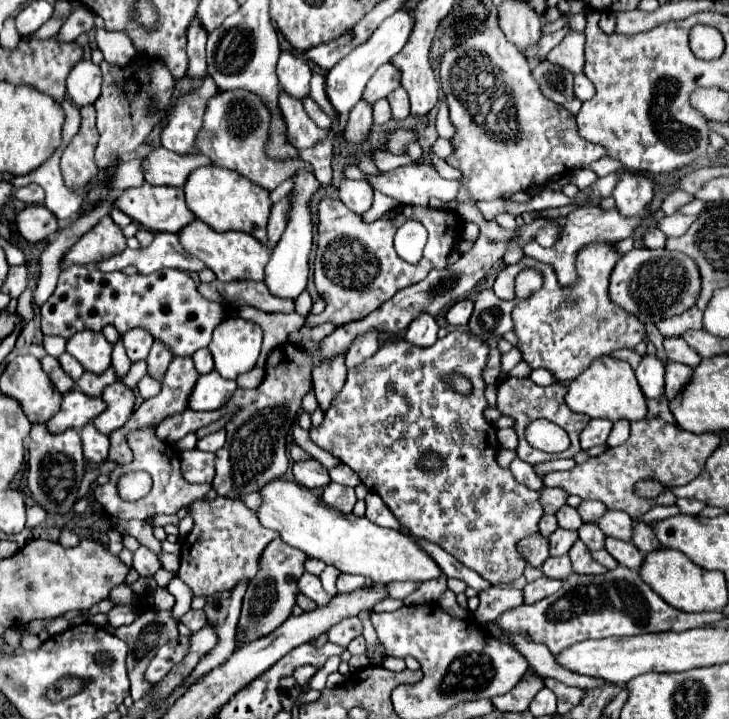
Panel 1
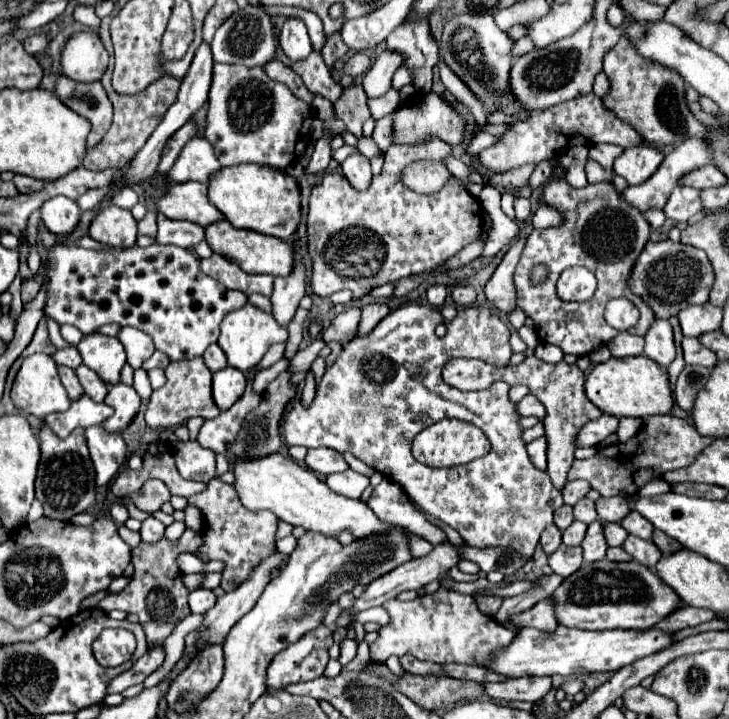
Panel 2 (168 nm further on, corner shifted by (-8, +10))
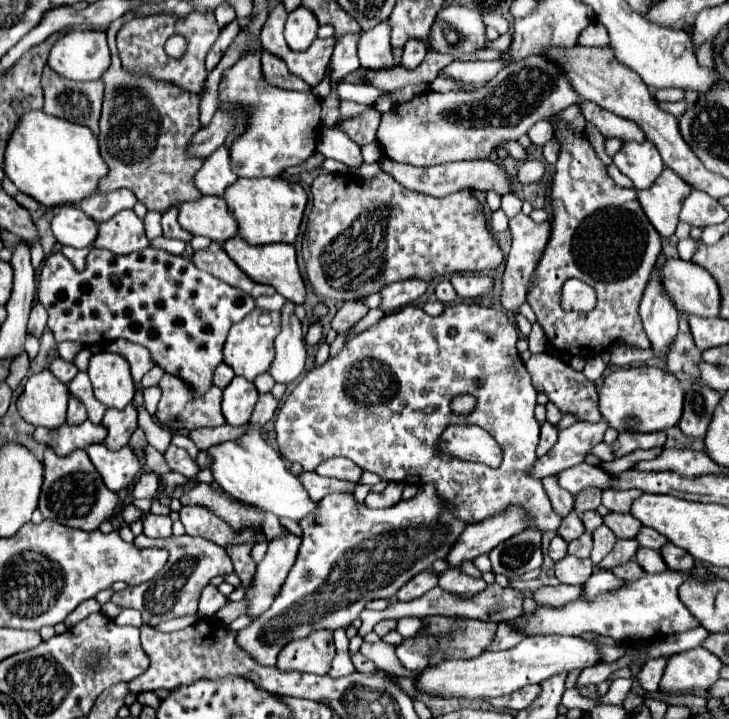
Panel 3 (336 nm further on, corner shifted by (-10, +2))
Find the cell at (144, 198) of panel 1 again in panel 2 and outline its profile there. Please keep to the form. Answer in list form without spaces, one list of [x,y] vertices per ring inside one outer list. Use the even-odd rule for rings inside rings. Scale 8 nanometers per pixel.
[[[200,182],[172,184],[158,200],[158,212],[170,220],[188,220],[204,228],[224,220],[224,214],[208,200],[208,186]]]

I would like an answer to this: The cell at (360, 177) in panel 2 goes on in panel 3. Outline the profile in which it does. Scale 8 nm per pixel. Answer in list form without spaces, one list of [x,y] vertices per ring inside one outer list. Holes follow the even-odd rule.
[[[322,128],[318,152],[322,152],[326,158],[334,156],[334,160],[340,160],[350,168],[360,168],[364,164],[360,146],[352,142],[340,128]]]

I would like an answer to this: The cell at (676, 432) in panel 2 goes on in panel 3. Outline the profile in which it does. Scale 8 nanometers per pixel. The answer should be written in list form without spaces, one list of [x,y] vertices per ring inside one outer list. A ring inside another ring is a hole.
[[[586,462],[574,468],[568,468],[566,472],[560,472],[558,482],[562,488],[566,488],[572,494],[578,494],[582,488],[588,488],[588,486],[600,488],[602,492],[612,488],[612,476],[600,466],[590,466]]]

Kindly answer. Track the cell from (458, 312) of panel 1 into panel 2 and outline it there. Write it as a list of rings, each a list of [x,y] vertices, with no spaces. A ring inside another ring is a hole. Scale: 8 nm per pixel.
[[[454,284],[450,294],[456,306],[470,306],[476,300],[476,290],[470,284]]]

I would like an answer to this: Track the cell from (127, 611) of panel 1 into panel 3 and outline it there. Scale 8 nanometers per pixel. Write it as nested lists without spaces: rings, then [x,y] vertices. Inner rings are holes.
[[[122,610],[116,620],[114,620],[118,626],[142,626],[142,618],[140,618],[140,612],[138,610]]]

